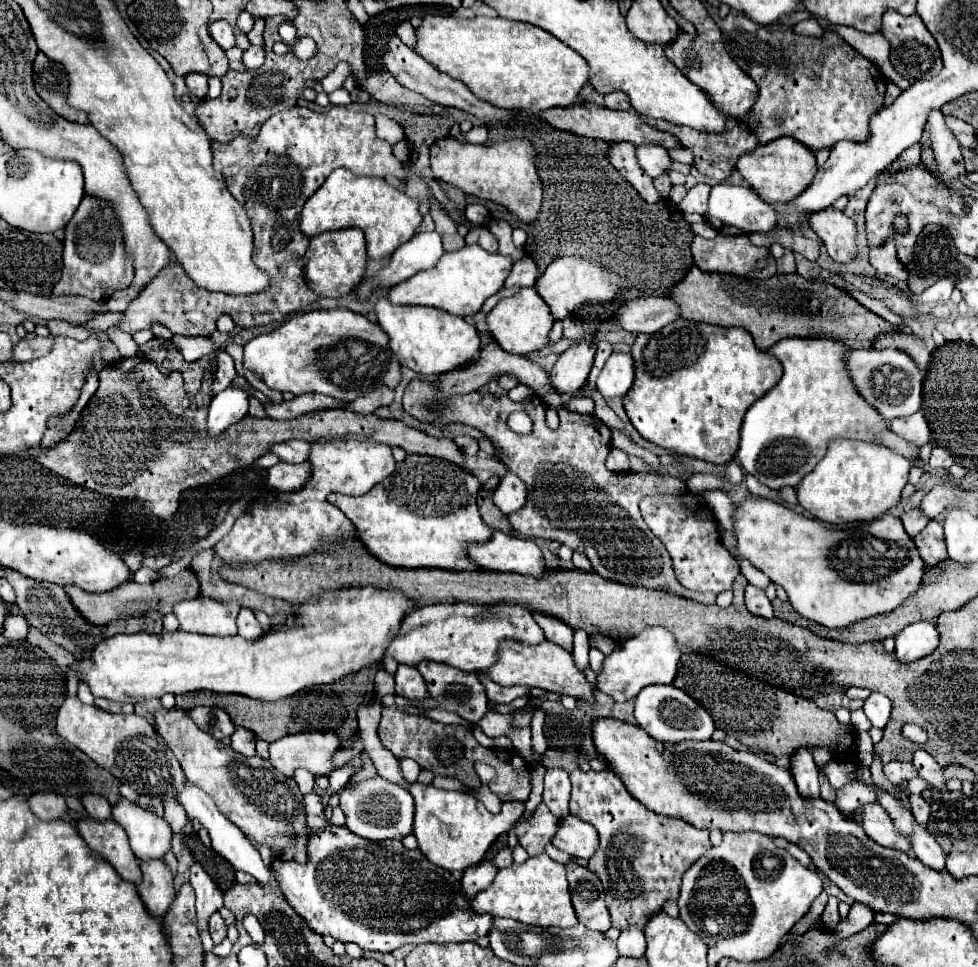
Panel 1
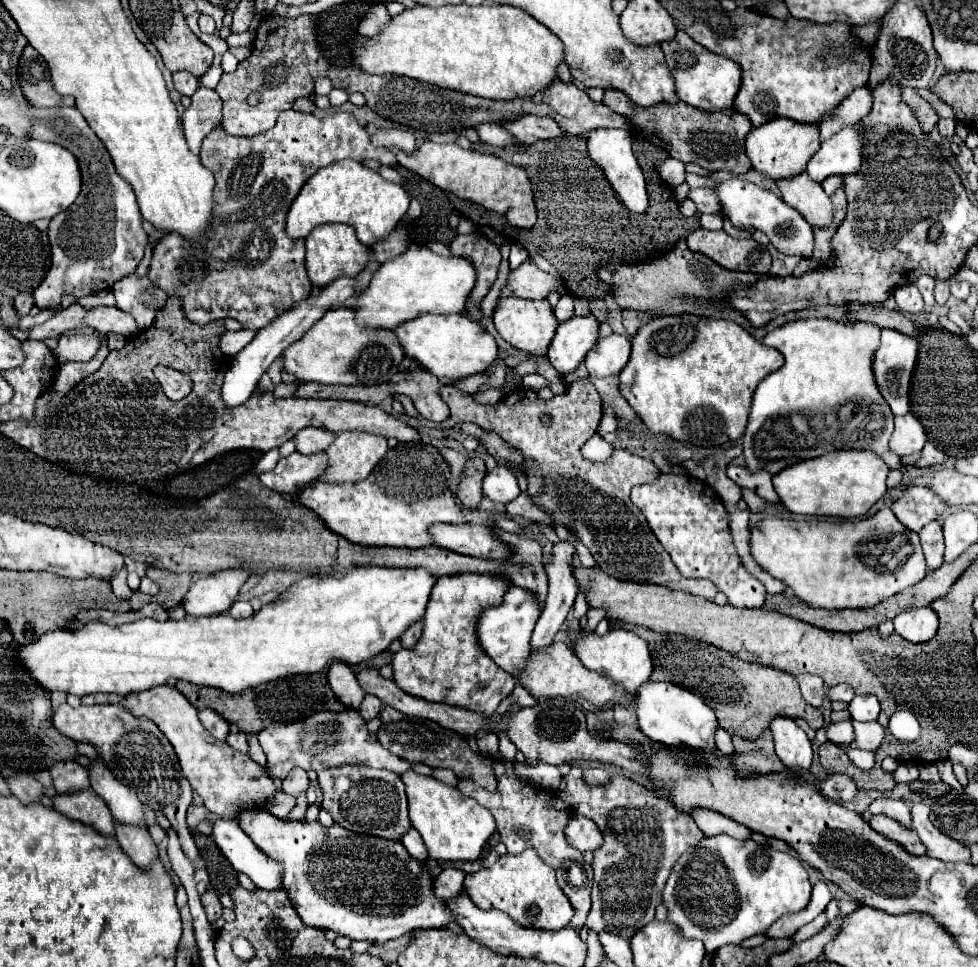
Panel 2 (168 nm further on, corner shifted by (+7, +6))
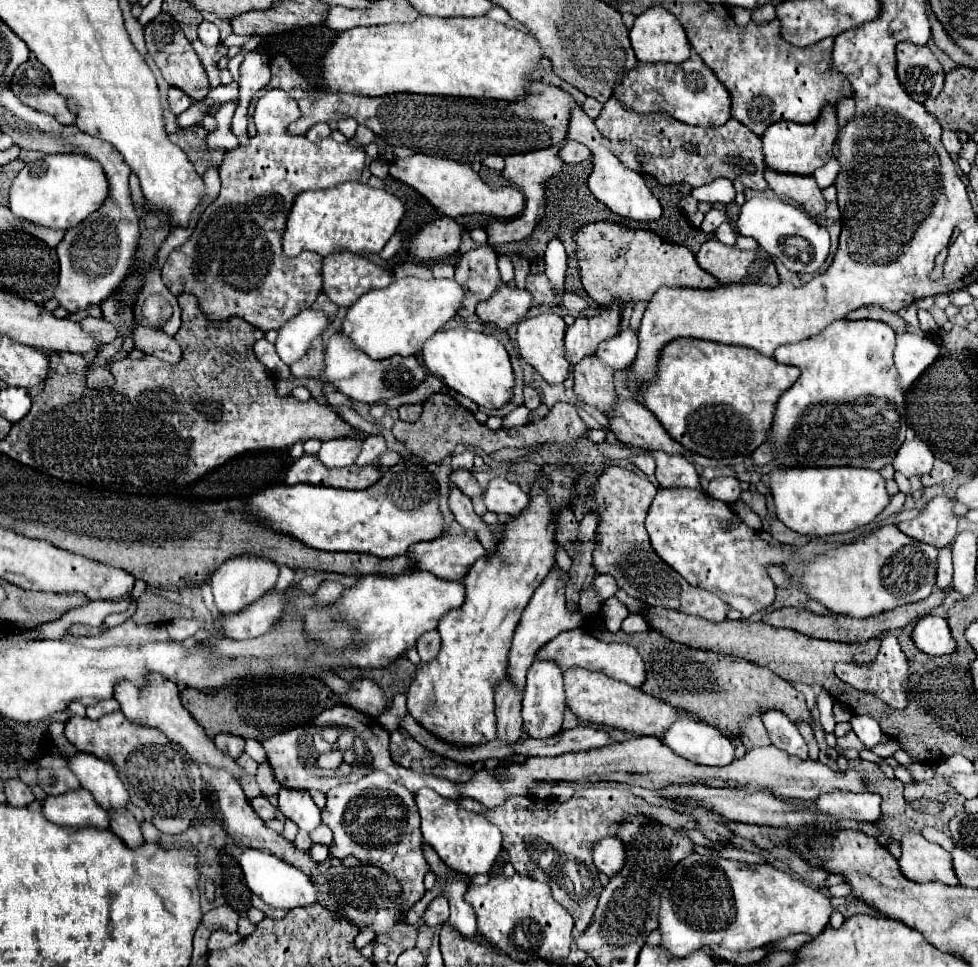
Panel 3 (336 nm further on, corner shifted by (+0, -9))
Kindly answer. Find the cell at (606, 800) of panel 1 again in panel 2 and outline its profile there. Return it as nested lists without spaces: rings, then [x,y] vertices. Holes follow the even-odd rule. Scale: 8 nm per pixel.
[[[571,766],[571,772],[561,780],[557,794],[575,814],[591,818],[603,832],[603,844],[593,852],[591,862],[595,870],[591,890],[593,908],[585,926],[595,932],[609,930],[631,938],[655,918],[655,908],[661,902],[673,864],[703,838],[703,832],[689,814],[679,812],[667,800],[619,772],[611,776],[609,784],[589,786],[583,780],[583,768]]]

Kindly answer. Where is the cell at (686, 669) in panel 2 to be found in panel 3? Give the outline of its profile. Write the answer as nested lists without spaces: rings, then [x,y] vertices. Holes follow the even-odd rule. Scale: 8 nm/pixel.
[[[600,613],[584,617],[584,631],[592,633],[596,639],[602,639],[602,641],[624,641],[636,649],[642,649],[640,653],[646,663],[646,681],[640,689],[648,695],[656,695],[658,699],[664,699],[666,703],[672,703],[674,707],[696,713],[700,719],[718,727],[730,739],[742,733],[740,727],[746,717],[750,717],[752,713],[766,711],[768,707],[786,713],[792,721],[812,719],[806,707],[804,695],[796,691],[792,683],[780,679],[772,671],[760,665],[754,665],[750,661],[712,653],[712,651],[692,649],[688,645],[670,641],[658,631],[648,631],[648,633],[638,633],[638,635],[636,633],[626,635],[624,631],[610,633]]]

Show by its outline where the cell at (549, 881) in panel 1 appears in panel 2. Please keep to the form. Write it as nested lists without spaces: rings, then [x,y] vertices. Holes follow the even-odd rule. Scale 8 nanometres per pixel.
[[[527,848],[525,852],[513,856],[505,854],[491,868],[483,868],[475,874],[465,876],[465,894],[483,910],[497,908],[507,912],[517,924],[525,928],[545,928],[557,930],[565,928],[573,918],[573,906],[569,904],[563,890],[557,886],[555,870],[541,860],[541,856]]]

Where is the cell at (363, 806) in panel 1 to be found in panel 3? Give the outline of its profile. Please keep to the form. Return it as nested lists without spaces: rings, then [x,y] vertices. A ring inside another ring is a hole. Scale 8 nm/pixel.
[[[374,771],[356,783],[342,783],[342,785],[330,789],[326,793],[326,797],[328,797],[328,803],[326,803],[326,809],[322,811],[322,823],[326,827],[330,827],[332,835],[334,835],[334,841],[330,845],[330,855],[338,857],[338,859],[352,855],[360,863],[376,865],[384,873],[392,875],[402,887],[400,909],[406,913],[418,899],[422,899],[422,895],[424,895],[424,883],[422,881],[430,869],[426,859],[424,859],[424,853],[422,853],[420,817],[418,817],[418,809],[414,803],[414,793],[410,793],[404,785],[392,781],[392,777],[388,777],[386,773]]]

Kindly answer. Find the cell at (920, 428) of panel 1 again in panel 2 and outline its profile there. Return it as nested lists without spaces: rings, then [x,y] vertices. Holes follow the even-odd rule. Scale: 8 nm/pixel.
[[[913,414],[895,416],[895,432],[891,436],[891,450],[899,456],[907,456],[919,452],[925,444],[927,436],[921,422]]]

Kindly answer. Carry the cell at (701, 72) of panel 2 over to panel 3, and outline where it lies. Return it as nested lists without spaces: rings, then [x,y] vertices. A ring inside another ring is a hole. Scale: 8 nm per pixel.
[[[692,55],[680,65],[636,63],[636,67],[624,75],[622,83],[616,85],[614,97],[622,103],[622,107],[636,113],[666,111],[670,117],[698,127],[720,127],[730,119],[730,95],[724,91],[724,85],[720,85],[716,75],[702,65],[698,55]]]

